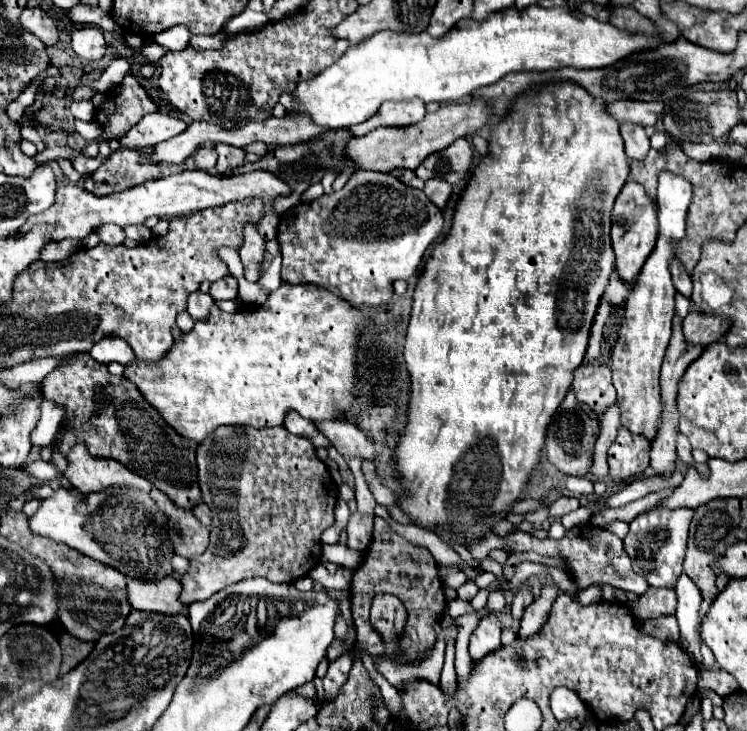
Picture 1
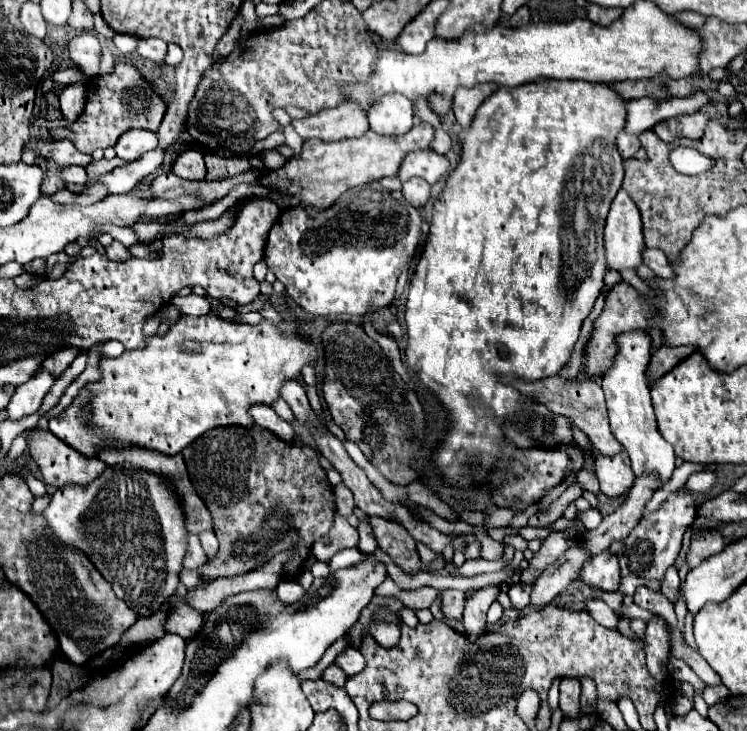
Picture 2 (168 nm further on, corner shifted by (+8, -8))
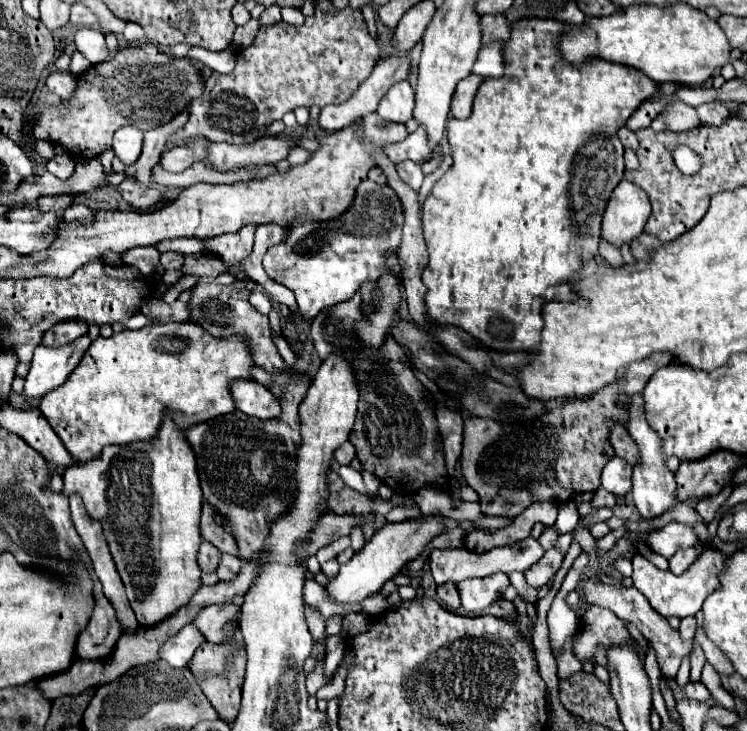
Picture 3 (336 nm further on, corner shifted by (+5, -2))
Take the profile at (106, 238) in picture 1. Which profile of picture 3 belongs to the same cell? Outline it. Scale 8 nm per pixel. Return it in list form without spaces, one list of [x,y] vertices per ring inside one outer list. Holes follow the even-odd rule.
[[[135,246],[129,252],[123,252],[121,260],[123,260],[123,264],[137,266],[143,274],[153,274],[153,272],[161,274],[163,272],[163,268],[159,264],[159,252],[153,246],[149,246],[149,248]]]

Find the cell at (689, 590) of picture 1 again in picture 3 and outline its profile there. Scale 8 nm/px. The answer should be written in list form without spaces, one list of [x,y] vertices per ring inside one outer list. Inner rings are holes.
[[[687,548],[687,550],[675,552],[673,558],[669,558],[669,570],[671,570],[673,574],[683,574],[683,572],[695,562],[697,556],[699,556],[697,548]]]

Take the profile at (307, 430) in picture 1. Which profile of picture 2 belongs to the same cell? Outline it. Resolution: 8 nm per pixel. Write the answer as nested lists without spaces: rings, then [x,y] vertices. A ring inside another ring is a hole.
[[[254,404],[254,406],[250,406],[248,412],[250,412],[250,418],[252,418],[258,426],[274,432],[274,434],[280,436],[282,440],[292,440],[292,438],[294,438],[292,426],[290,426],[286,420],[282,420],[270,406],[266,406],[266,404]]]

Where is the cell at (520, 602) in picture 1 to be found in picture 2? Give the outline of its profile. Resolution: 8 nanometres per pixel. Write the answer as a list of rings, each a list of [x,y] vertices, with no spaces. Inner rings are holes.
[[[518,582],[518,584],[512,584],[508,588],[508,596],[510,596],[510,601],[514,608],[522,610],[530,604],[530,592],[532,592],[532,582]]]

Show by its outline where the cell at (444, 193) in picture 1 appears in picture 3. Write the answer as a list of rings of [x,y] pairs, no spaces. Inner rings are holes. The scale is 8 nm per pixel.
[[[403,162],[403,164],[397,164],[397,174],[401,176],[401,180],[405,184],[409,184],[415,192],[419,192],[421,184],[423,184],[423,172],[421,172],[421,166],[415,164],[415,162]]]

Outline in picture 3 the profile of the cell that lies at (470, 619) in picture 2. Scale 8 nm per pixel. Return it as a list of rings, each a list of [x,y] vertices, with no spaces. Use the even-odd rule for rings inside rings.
[[[493,574],[485,578],[469,578],[457,584],[461,594],[461,604],[469,616],[479,616],[485,608],[489,608],[497,598],[503,596],[509,586],[507,574]]]

